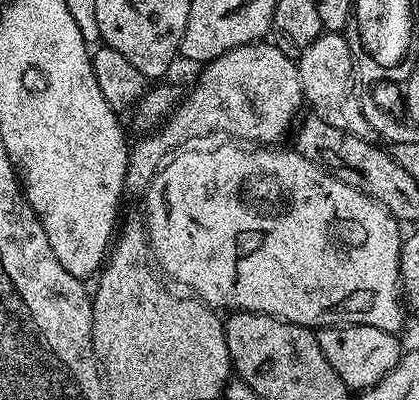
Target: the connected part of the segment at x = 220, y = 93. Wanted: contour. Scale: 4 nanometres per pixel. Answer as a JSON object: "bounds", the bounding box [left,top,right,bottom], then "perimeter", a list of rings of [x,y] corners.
{"bounds":[123,40,305,195],"perimeter":[[[260,40],[233,48],[200,70],[203,71],[195,87],[182,95],[179,105],[163,125],[144,133],[140,137],[143,139],[130,147],[123,181],[128,195],[146,195],[164,162],[202,134],[228,134],[231,137],[228,139],[243,144],[279,144],[287,133],[287,137],[292,133],[300,117],[299,109],[305,106],[299,67],[296,59],[281,52],[270,41]]]}

